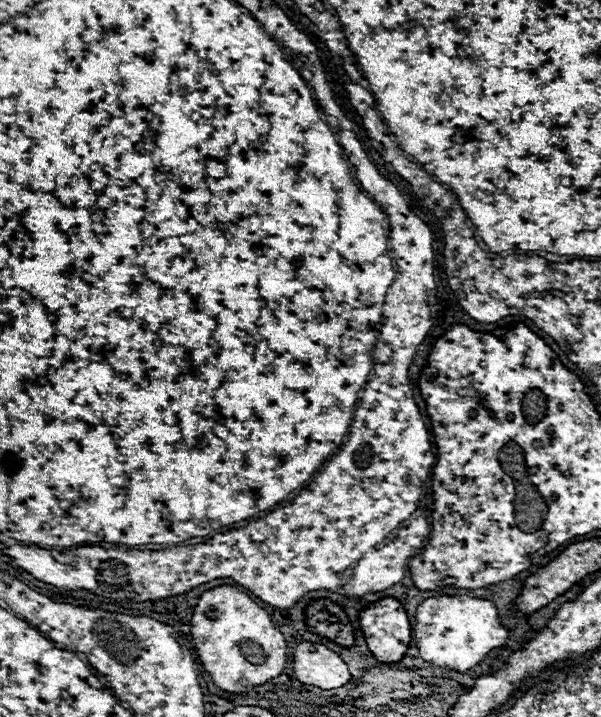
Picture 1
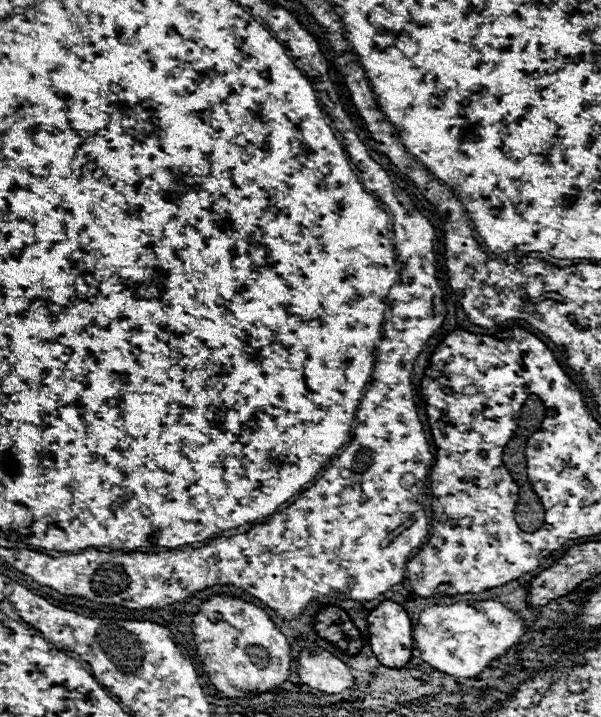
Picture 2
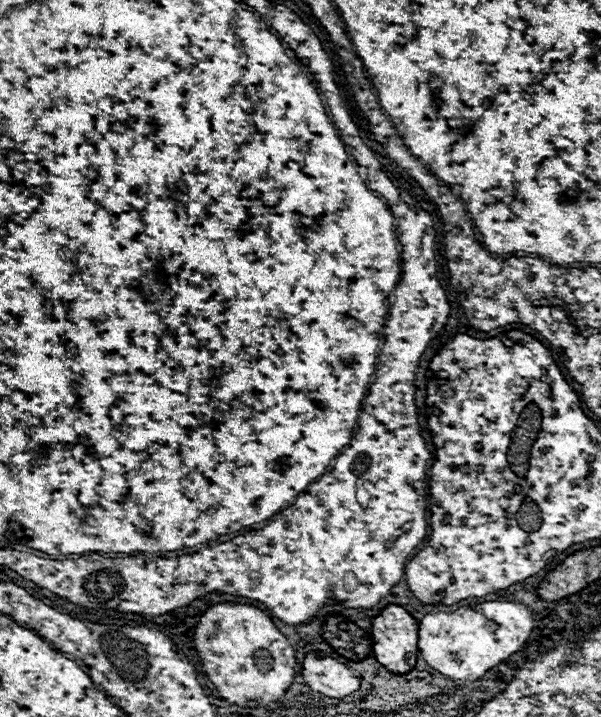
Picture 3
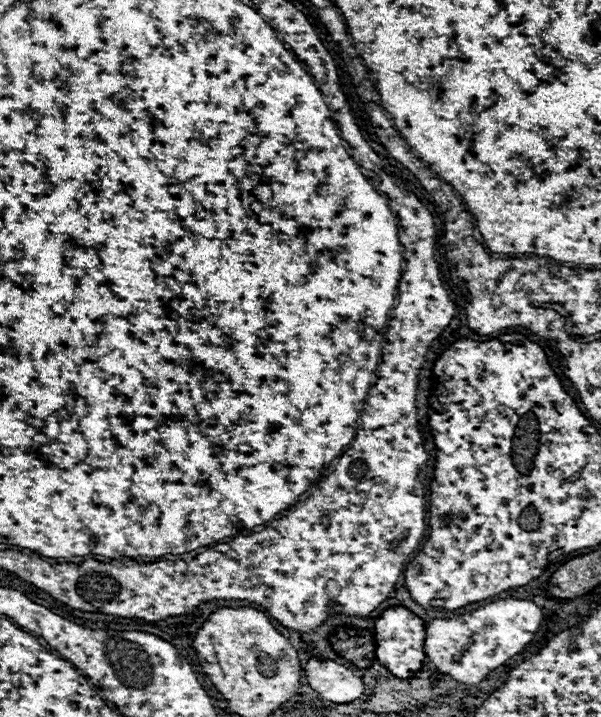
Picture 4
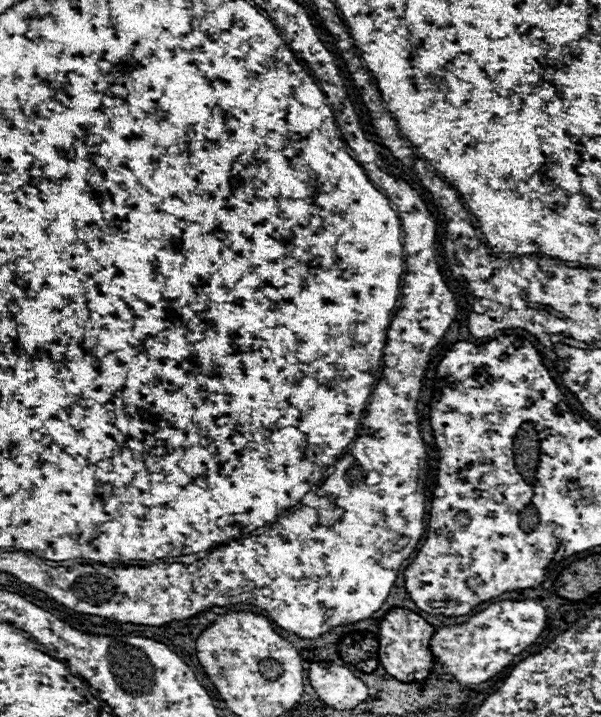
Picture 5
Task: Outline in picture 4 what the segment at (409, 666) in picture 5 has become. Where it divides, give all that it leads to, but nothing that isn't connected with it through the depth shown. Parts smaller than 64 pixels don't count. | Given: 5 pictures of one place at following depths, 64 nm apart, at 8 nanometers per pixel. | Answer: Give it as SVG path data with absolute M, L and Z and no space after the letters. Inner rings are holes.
M390 606L376 618L374 626L376 636L376 660L394 676L410 678L414 676L424 664L424 620L414 616L404 606Z

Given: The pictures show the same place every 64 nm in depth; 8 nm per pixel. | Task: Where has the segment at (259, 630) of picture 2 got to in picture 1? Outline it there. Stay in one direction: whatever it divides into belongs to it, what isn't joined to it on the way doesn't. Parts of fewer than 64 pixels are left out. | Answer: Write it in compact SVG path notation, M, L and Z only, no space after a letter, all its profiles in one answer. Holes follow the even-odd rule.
M216 586L198 598L192 616L192 638L204 670L212 676L214 684L226 692L244 692L238 690L238 682L260 686L280 676L286 664L286 642L282 632L274 628L264 608L234 586Z

